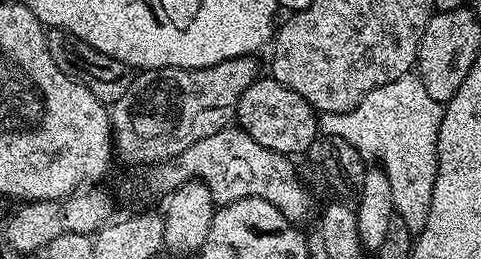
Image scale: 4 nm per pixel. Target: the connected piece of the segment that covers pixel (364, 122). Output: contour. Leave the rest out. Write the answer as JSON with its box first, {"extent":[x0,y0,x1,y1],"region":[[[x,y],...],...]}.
{"extent":[318,72,444,231],"region":[[[410,72],[386,83],[382,87],[374,87],[355,107],[345,113],[320,113],[318,129],[325,138],[341,137],[350,143],[366,159],[377,157],[379,168],[383,169],[386,179],[390,179],[390,195],[394,199],[395,216],[406,223],[413,231],[424,228],[430,215],[430,199],[434,199],[434,183],[436,182],[436,156],[438,155],[438,127],[442,127],[444,105],[430,99],[426,95],[426,87],[422,87],[422,79]]]}

